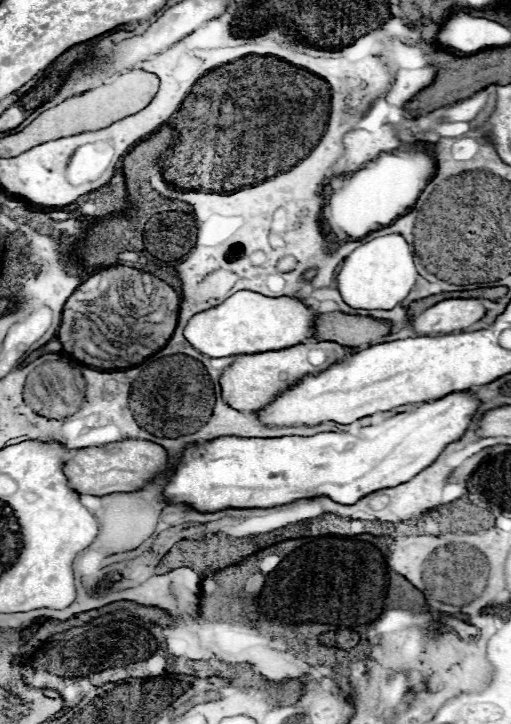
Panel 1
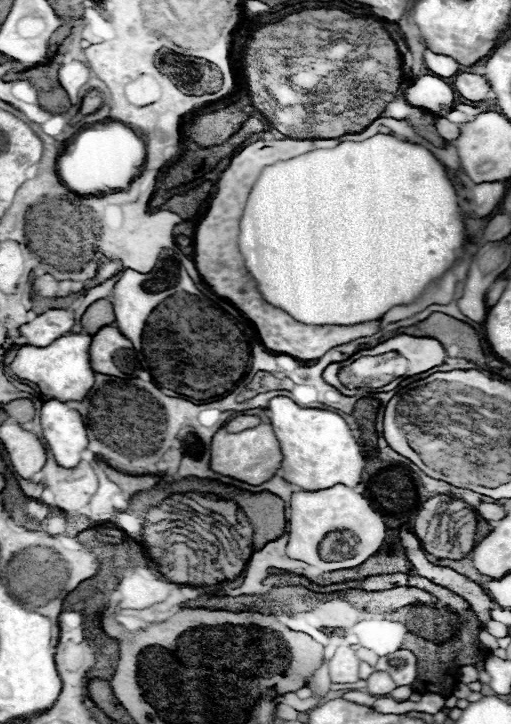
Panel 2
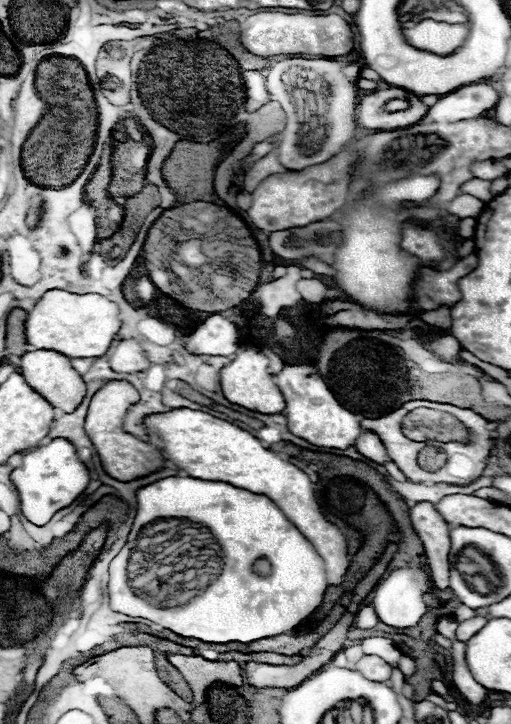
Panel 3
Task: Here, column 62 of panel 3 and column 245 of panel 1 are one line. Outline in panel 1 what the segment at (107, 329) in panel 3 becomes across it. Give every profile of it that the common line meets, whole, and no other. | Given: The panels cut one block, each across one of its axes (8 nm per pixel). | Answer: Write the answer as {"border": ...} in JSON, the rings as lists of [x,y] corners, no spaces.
{"border":[[[240,290],[228,300],[224,300],[220,306],[194,314],[184,328],[184,336],[196,350],[210,358],[256,354],[314,342],[316,338],[312,336],[316,334],[316,318],[318,312],[308,308],[298,298],[270,298],[258,292]]]}

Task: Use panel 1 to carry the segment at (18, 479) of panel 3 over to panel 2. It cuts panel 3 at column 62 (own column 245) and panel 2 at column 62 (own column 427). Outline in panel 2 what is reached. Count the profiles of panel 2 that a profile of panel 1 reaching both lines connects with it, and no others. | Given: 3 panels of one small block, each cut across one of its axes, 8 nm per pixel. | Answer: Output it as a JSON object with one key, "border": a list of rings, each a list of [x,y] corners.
{"border":[[[48,400],[40,410],[40,426],[56,464],[62,468],[76,468],[80,452],[88,446],[86,426],[80,414],[60,400]]]}

